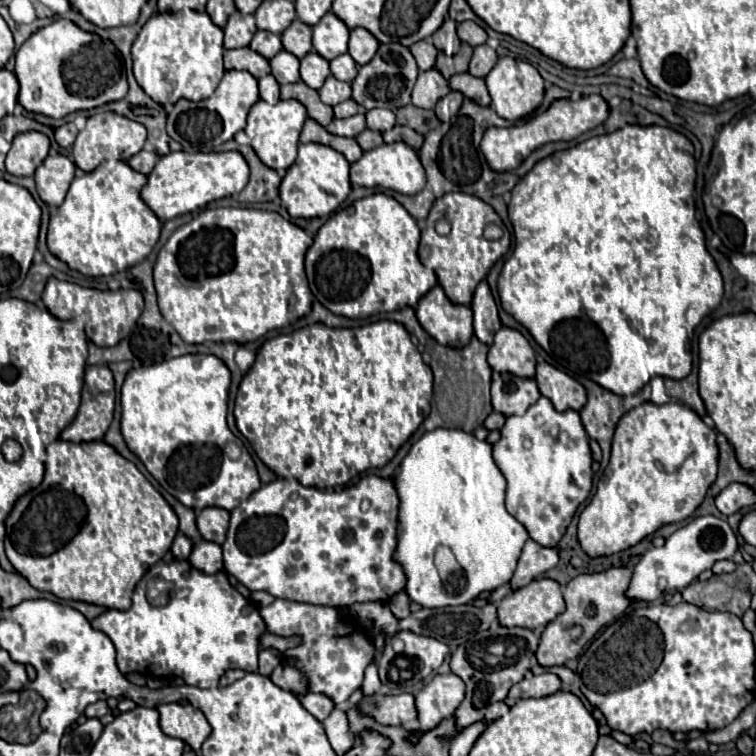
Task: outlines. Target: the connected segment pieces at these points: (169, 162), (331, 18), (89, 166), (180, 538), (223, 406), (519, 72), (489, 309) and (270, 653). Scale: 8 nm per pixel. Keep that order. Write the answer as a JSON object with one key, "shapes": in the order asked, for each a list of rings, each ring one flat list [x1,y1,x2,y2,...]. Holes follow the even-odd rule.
{"shapes":[[[239,151,225,153,169,153,159,157,151,171,147,185,141,189,143,201,161,219,173,219,183,213,191,213,215,199,239,193,247,185,247,161]],[[331,11,323,15,317,25,313,25,313,49,329,61,347,53,347,41,349,27]],[[113,111,97,113,97,115,91,115,87,119,85,129,79,131,79,135,73,143,73,161,83,171,93,171,107,157,127,161,143,149,145,139,147,139,147,129,141,123,135,123,123,115,115,115]],[[177,533,171,551,173,551,173,555,175,555,177,559,187,559,187,557,191,555,191,547,193,547,191,539,189,539,187,535,183,535,183,533]],[[181,355,167,359,157,365,147,365,131,369,121,387,121,433,127,447,143,461,147,471,159,481,159,485,179,499,185,507,195,511,203,507,223,507,227,511,235,509,243,499,249,499,261,487,253,457,245,451,245,445,235,437,227,425,227,395,229,395,231,373,227,365,215,355],[235,443,241,447,241,455,231,459,225,447]],[[501,57,497,61,497,65,485,77,485,83,487,83,487,89,493,99,493,103,491,103,493,109,509,121,517,121,517,119,531,115,543,101,543,91,545,91,543,77,531,63,515,59,515,57]],[[481,281,477,285,471,309,473,309,473,329,477,339,485,345,491,345,495,331,501,329,501,321,499,321,497,303,489,291,487,281]],[[263,649,259,653,259,673,267,677,279,661,281,661,281,653,277,649]]]}

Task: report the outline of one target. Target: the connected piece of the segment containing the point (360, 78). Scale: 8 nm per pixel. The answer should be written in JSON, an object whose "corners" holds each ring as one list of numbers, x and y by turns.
{"corners":[[383,43,377,49,375,57,369,63,361,65,357,77,351,81,353,99,365,109,375,109,375,107,399,109,411,103,411,87,417,79,417,73,419,73,419,67,407,47,403,47,401,43]]}

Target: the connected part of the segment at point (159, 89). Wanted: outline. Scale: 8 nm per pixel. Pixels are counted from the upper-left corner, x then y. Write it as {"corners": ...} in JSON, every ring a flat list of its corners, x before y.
{"corners":[[191,9,155,13,133,43,133,73,141,89,161,105,177,103,179,99,201,101,215,91,225,73,223,51,223,29,207,13]]}

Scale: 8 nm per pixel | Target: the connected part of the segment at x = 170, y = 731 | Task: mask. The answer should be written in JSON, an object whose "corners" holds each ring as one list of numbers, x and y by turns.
{"corners":[[167,703,167,705,159,705,157,711,161,713,163,733,185,741,195,751,199,751,207,735,211,735,211,725,207,723,203,711,191,707,189,703]]}

